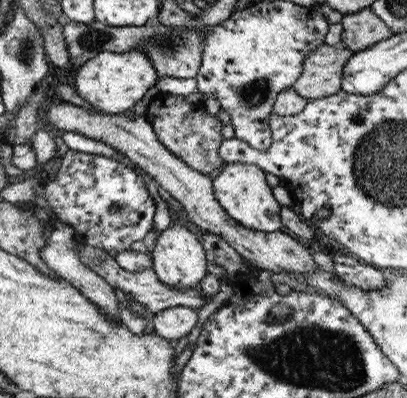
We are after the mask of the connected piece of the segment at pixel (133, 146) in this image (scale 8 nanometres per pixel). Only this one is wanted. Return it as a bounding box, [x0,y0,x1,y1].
[44,100,317,275]

